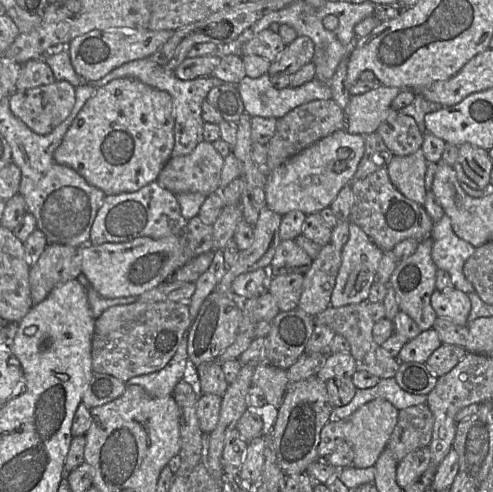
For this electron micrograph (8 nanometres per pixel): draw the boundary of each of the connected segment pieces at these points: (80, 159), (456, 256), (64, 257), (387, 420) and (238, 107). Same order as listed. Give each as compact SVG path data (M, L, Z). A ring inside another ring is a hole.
M118 78L95 90L54 151L55 162L79 173L106 196L135 192L156 181L174 146L171 96L133 78Z
M446 214L434 223L431 238L431 257L437 269L449 273L455 289L466 294L475 292L463 274L463 266L476 248L454 233L450 218Z
M48 243L38 261L30 268L29 285L32 304L42 302L56 285L76 279L80 273L82 273L82 265L78 247Z
M385 399L372 400L344 420L344 440L354 451L352 466L374 466L386 448L399 410Z
M227 83L213 87L206 101L228 122L237 123L244 113L244 105L237 84Z

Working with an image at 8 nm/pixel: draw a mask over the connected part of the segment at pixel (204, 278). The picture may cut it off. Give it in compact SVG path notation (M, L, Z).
M215 250L210 266L194 282L195 292L189 302L186 302L189 305L191 324L197 316L202 303L206 297L215 290L215 287L220 282L226 271L223 250Z

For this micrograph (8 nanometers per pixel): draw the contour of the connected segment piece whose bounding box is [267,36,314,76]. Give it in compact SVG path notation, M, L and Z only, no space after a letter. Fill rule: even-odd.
M298 36L286 46L278 58L271 63L268 75L296 73L304 65L312 62L314 56L314 43L307 36Z

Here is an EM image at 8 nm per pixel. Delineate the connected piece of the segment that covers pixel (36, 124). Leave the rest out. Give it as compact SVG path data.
M67 81L14 91L9 95L12 113L39 135L51 133L71 113L75 89Z

